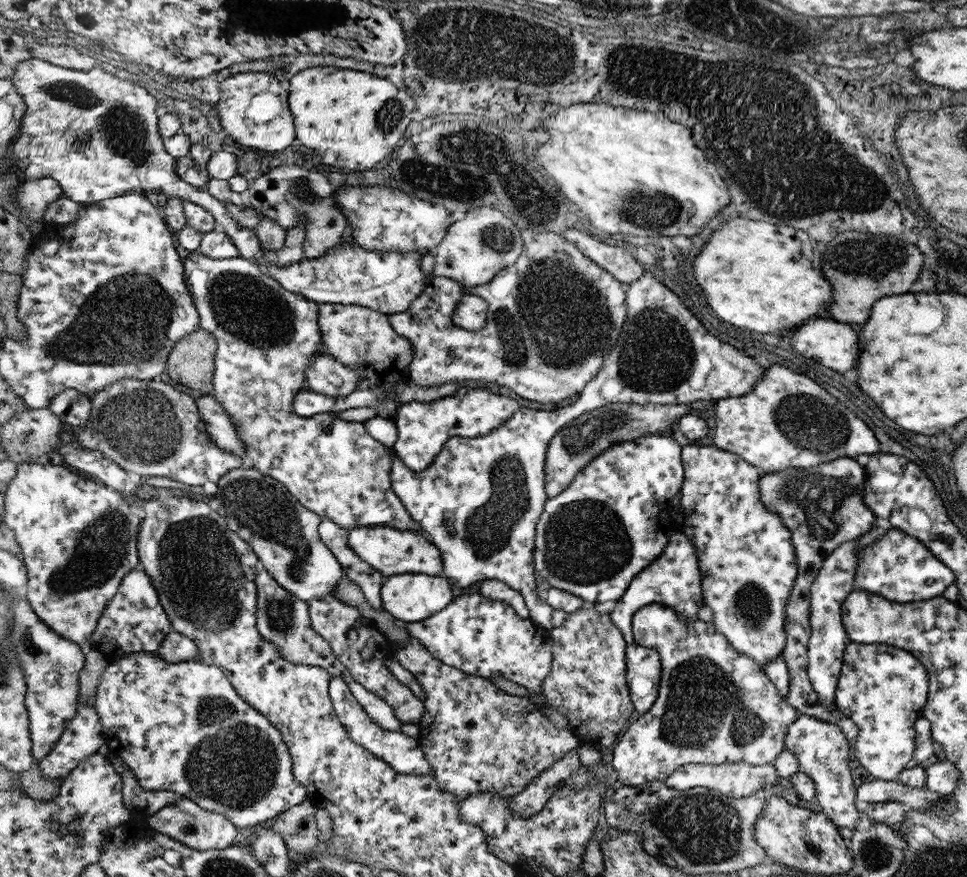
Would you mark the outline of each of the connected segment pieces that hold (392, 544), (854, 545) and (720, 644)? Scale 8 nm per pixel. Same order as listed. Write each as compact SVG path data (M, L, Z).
M383 525L358 526L352 528L347 533L347 544L349 548L363 559L363 562L377 569L384 578L393 575L405 573L421 573L426 575L437 576L444 572L444 561L441 558L440 550L430 541L429 537L425 538L421 533L410 530L397 530L393 527Z
M873 526L863 536L853 540L842 542L833 549L824 559L820 570L813 580L813 638L808 638L809 643L809 679L812 690L819 696L819 702L828 708L829 712L837 712L836 686L840 678L840 669L843 666L844 650L848 646L850 638L844 629L843 615L840 609L843 602L852 592L853 581L858 565L858 548L867 546L876 541L886 530L879 526Z
M651 603L636 610L636 614L632 618L631 627L633 638L635 638L637 643L640 643L641 646L653 647L660 654L659 696L656 698L652 708L635 720L625 734L621 735L621 740L614 746L613 751L608 754L608 770L616 773L615 778L619 779L625 786L639 786L645 782L665 780L674 770L684 765L717 766L731 764L731 762L745 762L751 764L751 766L763 766L776 761L776 758L784 749L785 733L788 733L788 727L796 722L799 717L799 711L795 707L789 706L784 698L781 698L775 688L775 684L761 670L761 667L756 662L753 662L752 658L734 648L712 622L707 623L699 620L684 622L672 607L663 606L661 603Z

